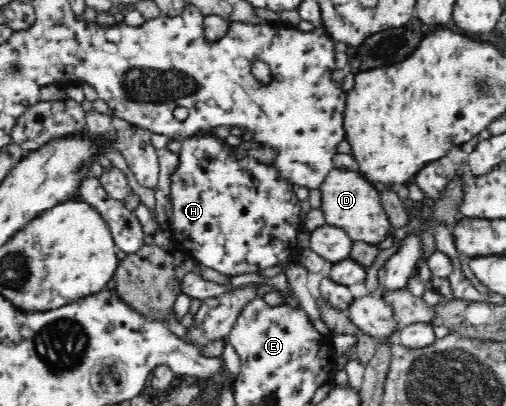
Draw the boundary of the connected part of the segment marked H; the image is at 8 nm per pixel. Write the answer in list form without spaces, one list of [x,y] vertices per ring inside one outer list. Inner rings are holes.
[[[210,133],[189,137],[182,141],[179,164],[171,177],[172,217],[168,229],[173,242],[196,262],[229,277],[276,267],[301,251],[298,241],[301,206],[292,188],[278,179],[274,166],[241,154]]]

